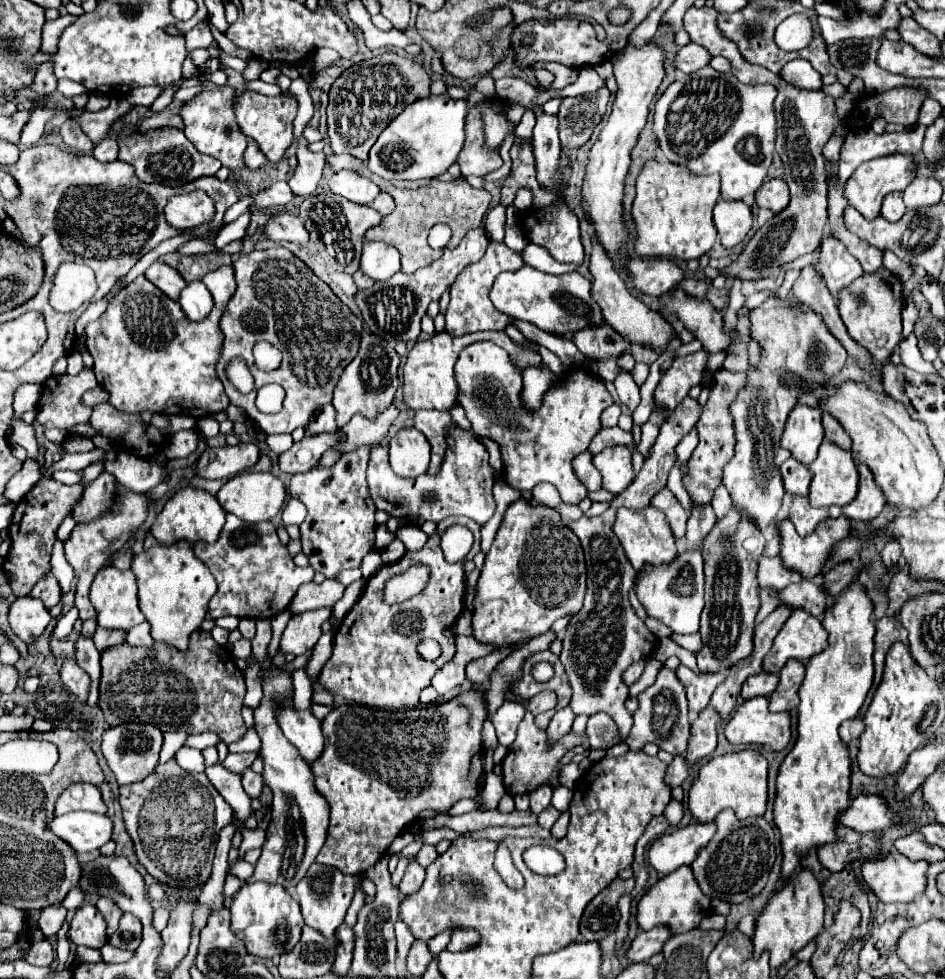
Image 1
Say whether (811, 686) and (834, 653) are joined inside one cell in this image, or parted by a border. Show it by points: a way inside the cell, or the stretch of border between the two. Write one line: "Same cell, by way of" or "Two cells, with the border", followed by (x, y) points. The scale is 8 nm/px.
Same cell, by way of (825, 657)

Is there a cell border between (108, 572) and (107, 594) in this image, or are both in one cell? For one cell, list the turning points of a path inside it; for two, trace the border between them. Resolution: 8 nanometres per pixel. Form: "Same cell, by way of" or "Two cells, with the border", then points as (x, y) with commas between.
Same cell, by way of (105, 583)

